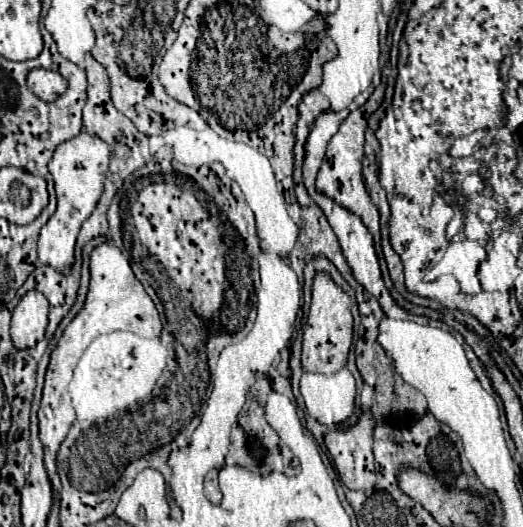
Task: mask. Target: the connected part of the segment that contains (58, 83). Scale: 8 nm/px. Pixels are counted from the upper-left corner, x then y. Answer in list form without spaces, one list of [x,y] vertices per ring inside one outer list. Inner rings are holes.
[[[31,70],[27,76],[29,90],[43,102],[55,102],[67,90],[67,82],[53,70]]]

